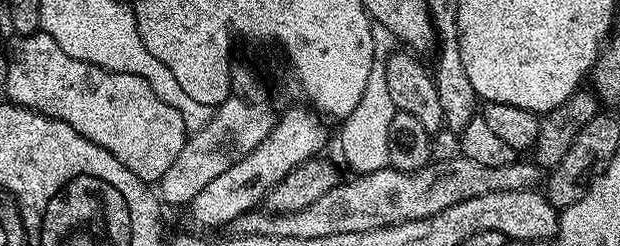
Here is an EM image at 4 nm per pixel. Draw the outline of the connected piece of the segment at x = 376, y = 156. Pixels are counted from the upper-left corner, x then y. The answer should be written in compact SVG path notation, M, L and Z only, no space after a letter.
M371 23L374 58L372 74L368 74L368 82L364 85L364 94L360 94L360 102L356 102L356 110L348 114L342 121L342 129L338 132L338 144L342 147L342 156L351 168L351 173L361 174L375 172L390 167L388 158L388 125L396 111L392 97L388 95L388 78L386 77L386 59L396 51L396 41L388 26Z

